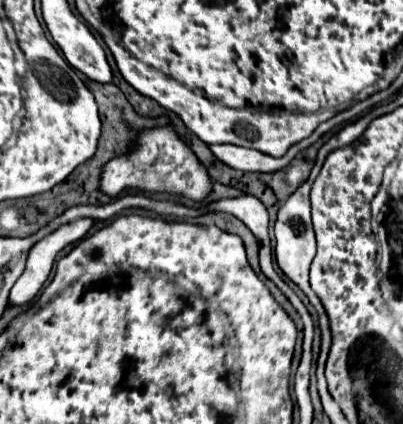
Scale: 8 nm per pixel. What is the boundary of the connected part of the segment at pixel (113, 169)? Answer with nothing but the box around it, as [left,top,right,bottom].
[100,127,212,201]

